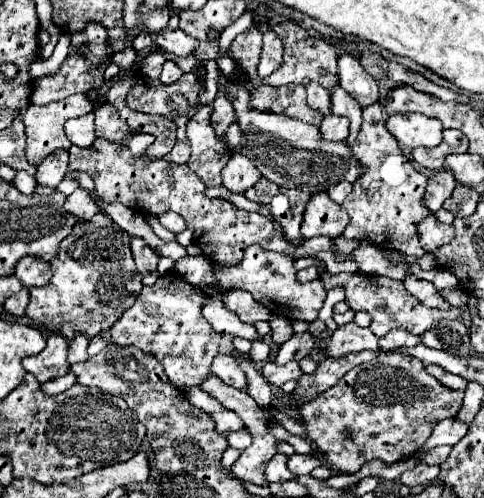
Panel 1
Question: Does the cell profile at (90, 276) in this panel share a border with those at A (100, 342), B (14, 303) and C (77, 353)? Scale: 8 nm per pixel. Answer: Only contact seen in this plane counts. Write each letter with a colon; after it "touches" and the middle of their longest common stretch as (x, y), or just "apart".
A: touches (98, 333)
B: touches (28, 301)
C: touches (79, 334)

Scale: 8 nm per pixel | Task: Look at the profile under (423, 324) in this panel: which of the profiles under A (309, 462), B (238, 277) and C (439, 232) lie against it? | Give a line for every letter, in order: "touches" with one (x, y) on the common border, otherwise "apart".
A: apart
B: touches (323, 283)
C: apart

